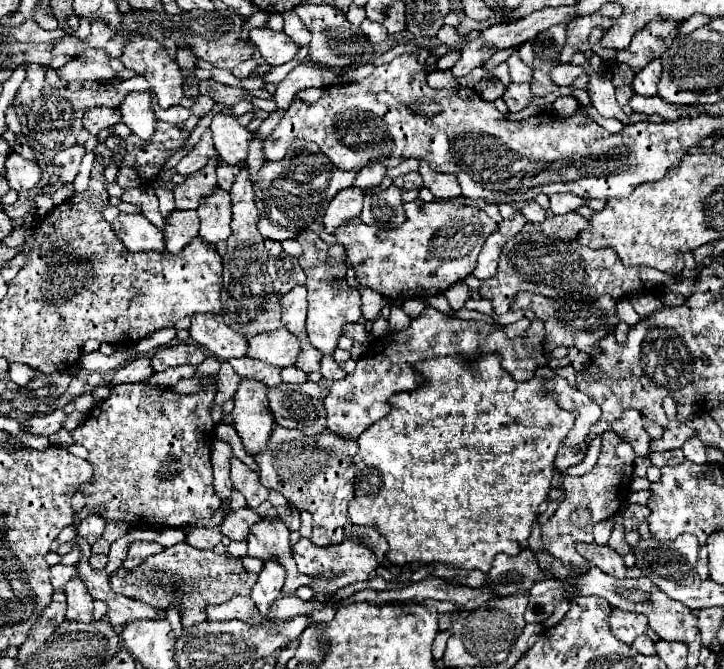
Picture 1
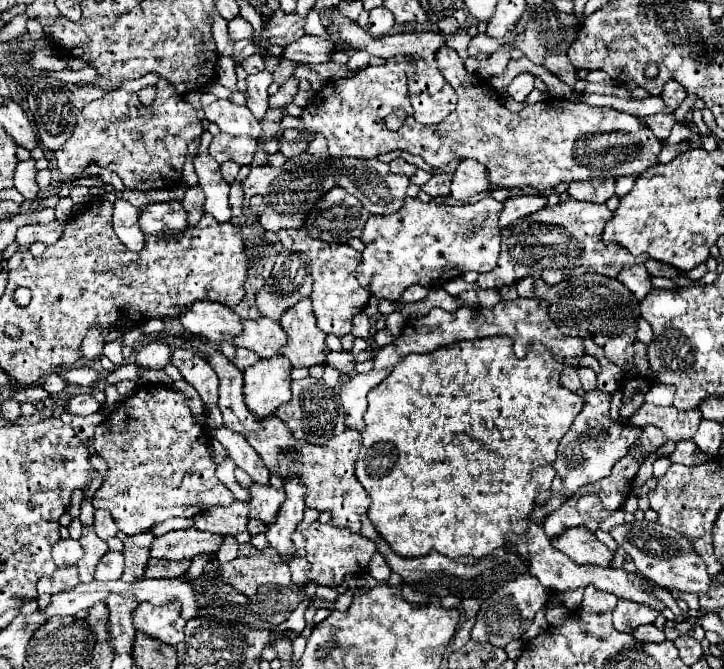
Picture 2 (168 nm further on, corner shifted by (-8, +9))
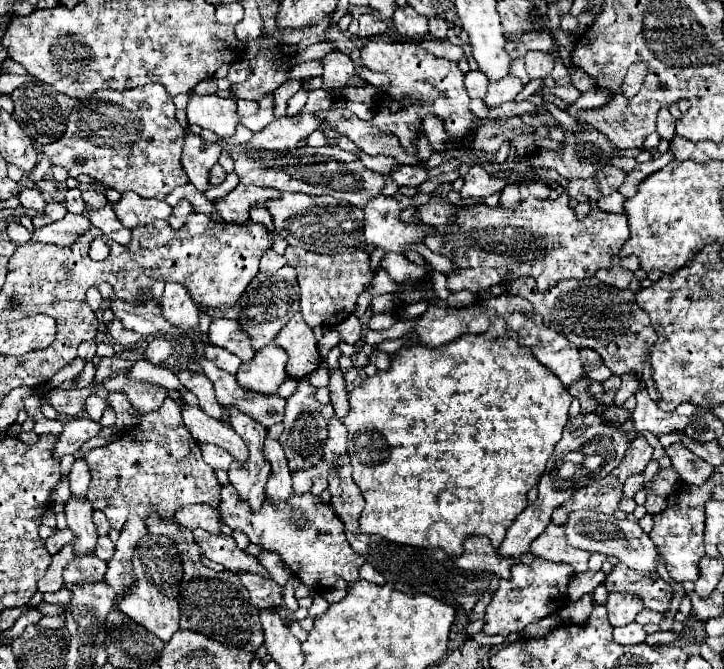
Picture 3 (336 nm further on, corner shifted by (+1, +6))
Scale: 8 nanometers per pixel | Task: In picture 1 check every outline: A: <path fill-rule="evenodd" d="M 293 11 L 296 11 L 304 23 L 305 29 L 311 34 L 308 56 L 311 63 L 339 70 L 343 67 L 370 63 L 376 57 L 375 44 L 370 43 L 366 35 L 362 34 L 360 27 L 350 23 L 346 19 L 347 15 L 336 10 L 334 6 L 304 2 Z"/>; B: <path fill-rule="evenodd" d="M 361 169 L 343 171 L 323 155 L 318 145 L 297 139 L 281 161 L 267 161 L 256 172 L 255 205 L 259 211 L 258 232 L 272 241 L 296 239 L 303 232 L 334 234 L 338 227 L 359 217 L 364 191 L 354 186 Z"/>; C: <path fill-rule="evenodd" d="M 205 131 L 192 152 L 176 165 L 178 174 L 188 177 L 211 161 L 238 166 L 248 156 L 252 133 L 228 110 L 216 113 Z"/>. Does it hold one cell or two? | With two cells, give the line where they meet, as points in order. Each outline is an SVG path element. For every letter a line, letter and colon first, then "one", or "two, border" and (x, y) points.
A: one
B: two, border (353, 186), (342, 189), (328, 203), (321, 218), (323, 230)
C: two, border (209, 129), (212, 145), (223, 161)

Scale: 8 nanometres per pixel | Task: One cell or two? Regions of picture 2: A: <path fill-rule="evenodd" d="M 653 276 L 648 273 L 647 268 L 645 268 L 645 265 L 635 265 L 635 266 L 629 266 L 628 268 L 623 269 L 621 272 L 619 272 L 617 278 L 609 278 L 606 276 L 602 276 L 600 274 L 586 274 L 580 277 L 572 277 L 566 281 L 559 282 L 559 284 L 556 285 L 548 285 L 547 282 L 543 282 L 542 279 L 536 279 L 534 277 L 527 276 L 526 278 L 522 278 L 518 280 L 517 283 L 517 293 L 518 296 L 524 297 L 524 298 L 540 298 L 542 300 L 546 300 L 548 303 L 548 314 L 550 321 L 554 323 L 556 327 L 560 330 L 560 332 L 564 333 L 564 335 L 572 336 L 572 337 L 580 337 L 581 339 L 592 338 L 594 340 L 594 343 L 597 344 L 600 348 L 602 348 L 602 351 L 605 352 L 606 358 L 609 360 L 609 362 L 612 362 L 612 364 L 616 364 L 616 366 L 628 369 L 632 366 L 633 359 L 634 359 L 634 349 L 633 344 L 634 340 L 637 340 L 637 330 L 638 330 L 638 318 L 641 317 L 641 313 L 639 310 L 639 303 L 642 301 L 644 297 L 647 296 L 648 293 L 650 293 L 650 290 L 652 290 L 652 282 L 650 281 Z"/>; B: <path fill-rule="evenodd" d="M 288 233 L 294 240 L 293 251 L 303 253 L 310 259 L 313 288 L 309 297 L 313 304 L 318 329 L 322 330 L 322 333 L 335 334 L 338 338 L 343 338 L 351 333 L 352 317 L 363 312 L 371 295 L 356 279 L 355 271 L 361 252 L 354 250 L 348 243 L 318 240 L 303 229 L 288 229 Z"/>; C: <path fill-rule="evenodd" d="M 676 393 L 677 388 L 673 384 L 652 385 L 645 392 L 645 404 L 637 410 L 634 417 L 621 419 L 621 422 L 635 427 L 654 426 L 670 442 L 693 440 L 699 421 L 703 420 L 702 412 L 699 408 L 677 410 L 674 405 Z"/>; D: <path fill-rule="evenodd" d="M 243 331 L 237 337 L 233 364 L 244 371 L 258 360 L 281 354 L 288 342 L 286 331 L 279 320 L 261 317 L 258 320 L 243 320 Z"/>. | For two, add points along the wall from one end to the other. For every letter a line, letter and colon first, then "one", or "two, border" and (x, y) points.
A: two, border (617, 278), (628, 290), (639, 302)
B: one
C: two, border (645, 403), (663, 406), (673, 405)
D: two, border (237, 347), (251, 349), (260, 359)

